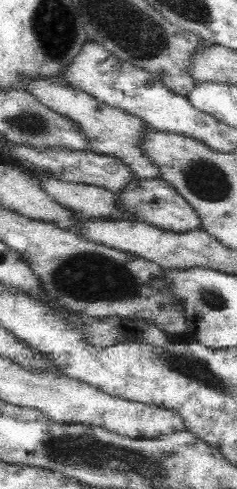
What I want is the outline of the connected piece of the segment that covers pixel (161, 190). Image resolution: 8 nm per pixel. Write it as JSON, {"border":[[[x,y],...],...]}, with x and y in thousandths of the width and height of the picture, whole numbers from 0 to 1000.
{"border":[[[675,362],[637,366],[565,366],[527,387],[494,391],[498,415],[540,438],[578,442],[586,454],[620,454],[696,472],[764,476],[764,472],[840,470],[848,450],[835,434],[785,413],[734,382],[688,370]]]}

